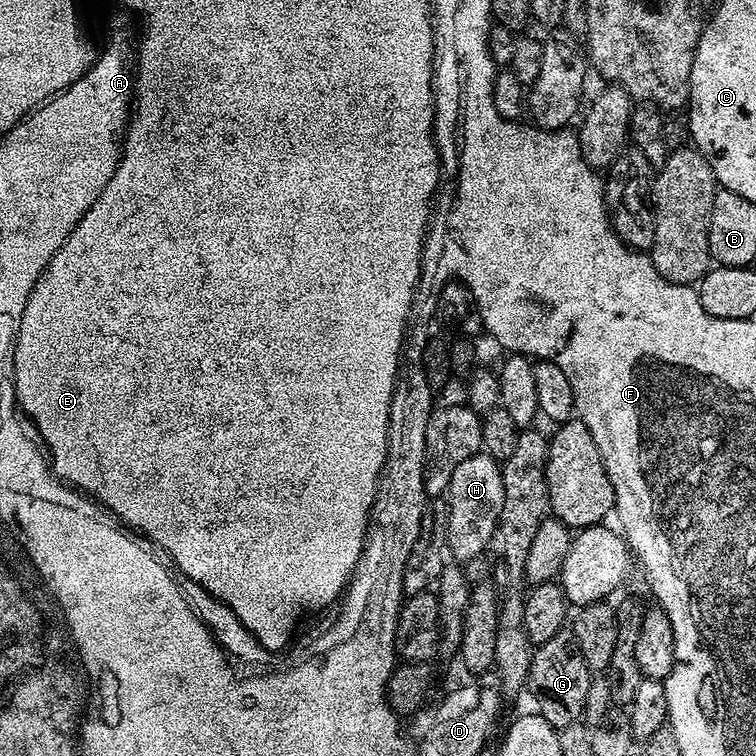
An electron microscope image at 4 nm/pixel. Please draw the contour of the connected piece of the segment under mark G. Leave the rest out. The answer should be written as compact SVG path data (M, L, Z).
M565 630L554 634L550 642L539 645L533 651L526 688L532 691L533 698L540 703L539 715L544 716L553 728L561 730L583 717L586 694L593 677L586 666L586 658L582 658L580 643L571 631Z

